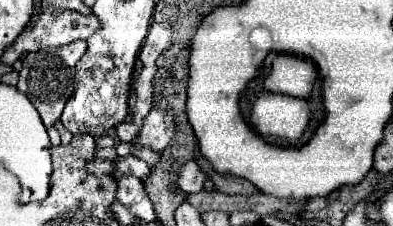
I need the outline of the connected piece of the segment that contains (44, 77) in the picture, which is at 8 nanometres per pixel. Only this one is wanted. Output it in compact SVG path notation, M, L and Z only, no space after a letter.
M73 41L69 45L63 47L55 47L55 49L43 49L39 53L27 53L23 59L23 69L19 71L19 83L17 89L21 93L25 93L31 103L39 109L41 119L47 127L53 127L63 113L65 103L69 101L69 97L73 95L73 83L75 83L75 65L77 61L83 57L87 45L85 41Z

